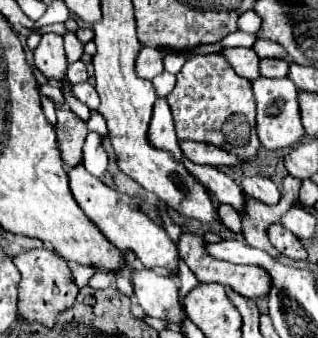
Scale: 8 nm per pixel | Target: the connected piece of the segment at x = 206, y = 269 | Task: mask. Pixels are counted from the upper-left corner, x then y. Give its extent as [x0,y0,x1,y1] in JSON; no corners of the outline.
[178,233,270,299]

